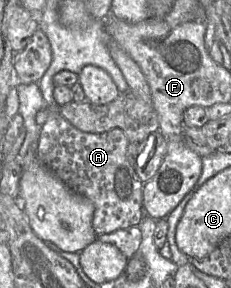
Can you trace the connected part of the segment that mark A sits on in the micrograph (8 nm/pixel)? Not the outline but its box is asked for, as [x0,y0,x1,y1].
[37,110,143,235]

